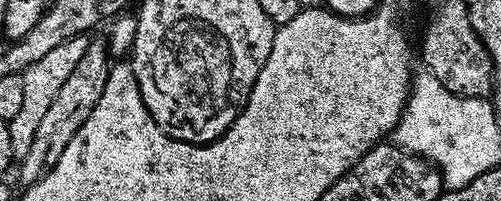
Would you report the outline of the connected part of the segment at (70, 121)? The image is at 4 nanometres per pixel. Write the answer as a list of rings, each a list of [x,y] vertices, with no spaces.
[[[103,37],[92,38],[86,48],[86,56],[74,64],[74,72],[70,72],[70,77],[66,79],[66,84],[62,84],[62,89],[58,96],[50,103],[50,109],[46,111],[46,117],[38,124],[38,133],[34,136],[34,141],[30,144],[30,152],[19,159],[20,178],[24,184],[37,182],[54,164],[58,164],[58,156],[66,152],[66,144],[74,140],[74,132],[86,124],[86,116],[94,112],[94,104],[102,100],[102,91],[106,89],[108,79],[108,67],[110,65],[110,51],[108,43]]]

